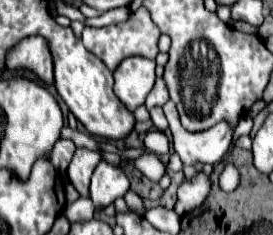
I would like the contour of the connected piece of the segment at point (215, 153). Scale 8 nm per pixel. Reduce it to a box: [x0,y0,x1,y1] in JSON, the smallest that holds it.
[162,102,232,166]

